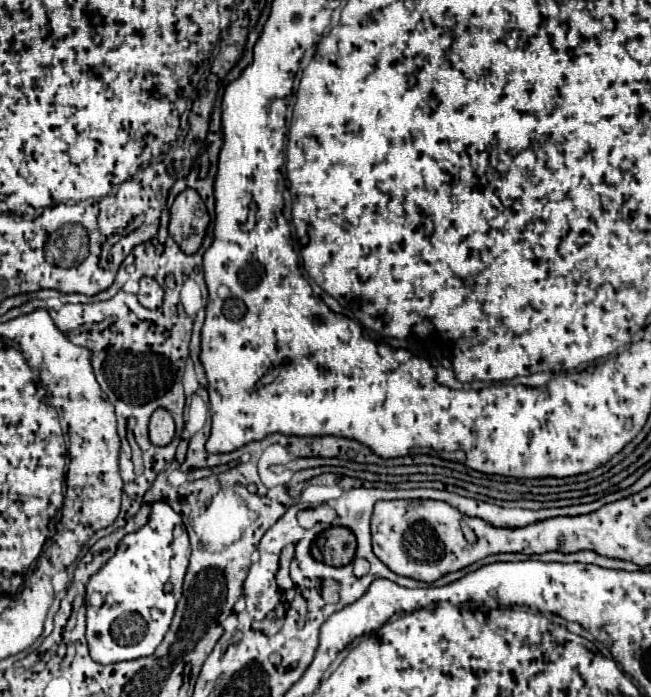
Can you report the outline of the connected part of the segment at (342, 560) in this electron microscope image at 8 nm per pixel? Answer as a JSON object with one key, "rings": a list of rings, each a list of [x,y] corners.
{"rings":[[[329,527],[323,533],[325,541],[323,545],[313,543],[311,545],[311,555],[313,559],[333,565],[333,567],[343,567],[353,561],[355,549],[357,549],[357,539],[351,529],[347,527]]]}

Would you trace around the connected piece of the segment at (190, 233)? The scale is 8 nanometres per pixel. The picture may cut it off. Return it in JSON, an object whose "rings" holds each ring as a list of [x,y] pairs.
{"rings":[[[185,189],[177,195],[171,207],[169,235],[181,247],[183,253],[193,255],[205,239],[205,231],[211,223],[205,203],[195,189]]]}

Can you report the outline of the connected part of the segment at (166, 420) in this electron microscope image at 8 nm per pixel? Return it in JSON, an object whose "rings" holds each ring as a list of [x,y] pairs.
{"rings":[[[157,409],[149,421],[149,437],[153,445],[169,445],[175,435],[175,423],[167,409]]]}

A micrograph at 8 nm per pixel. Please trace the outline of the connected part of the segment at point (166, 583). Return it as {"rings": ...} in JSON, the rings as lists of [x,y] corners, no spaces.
{"rings":[[[153,503],[149,523],[139,531],[125,535],[125,539],[117,547],[117,553],[87,583],[86,596],[101,593],[103,597],[103,605],[99,609],[95,609],[93,605],[87,605],[86,608],[85,636],[89,653],[97,663],[117,663],[153,655],[153,651],[169,631],[177,601],[183,595],[183,577],[189,565],[189,555],[189,537],[181,517],[167,503]]]}

